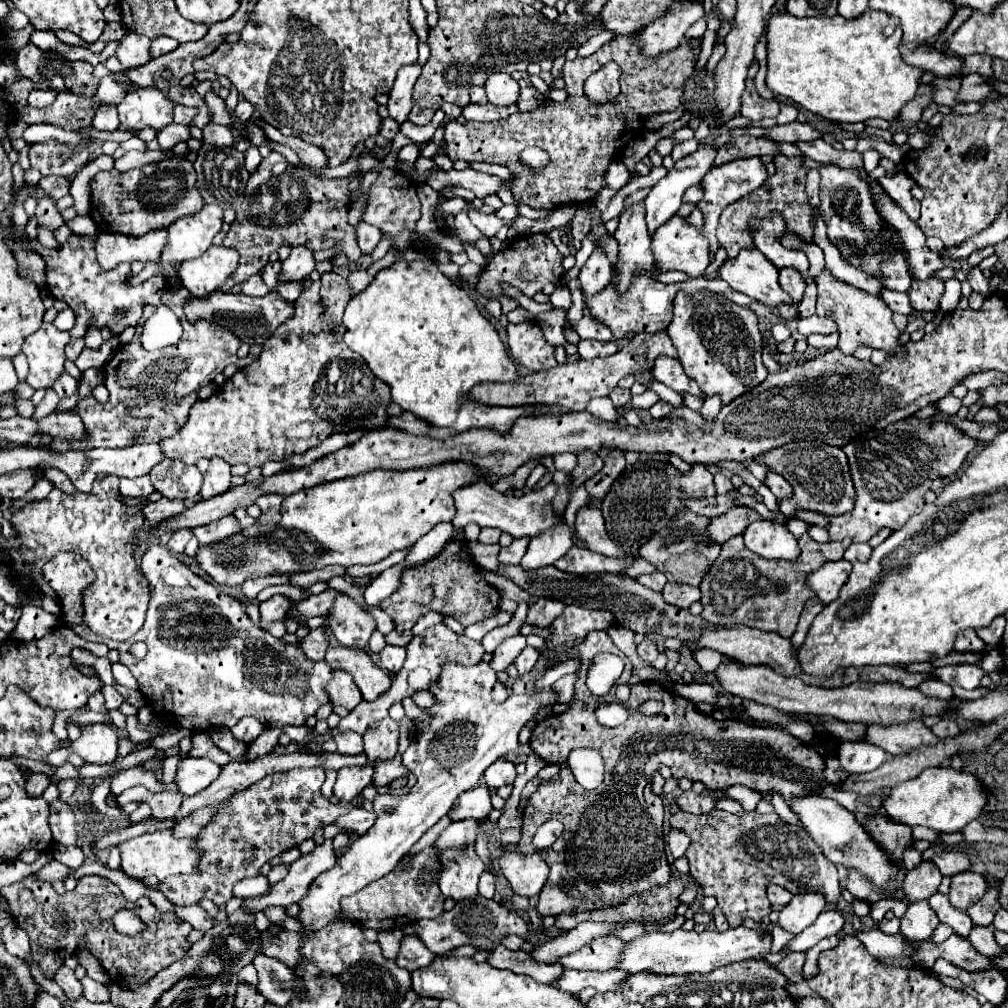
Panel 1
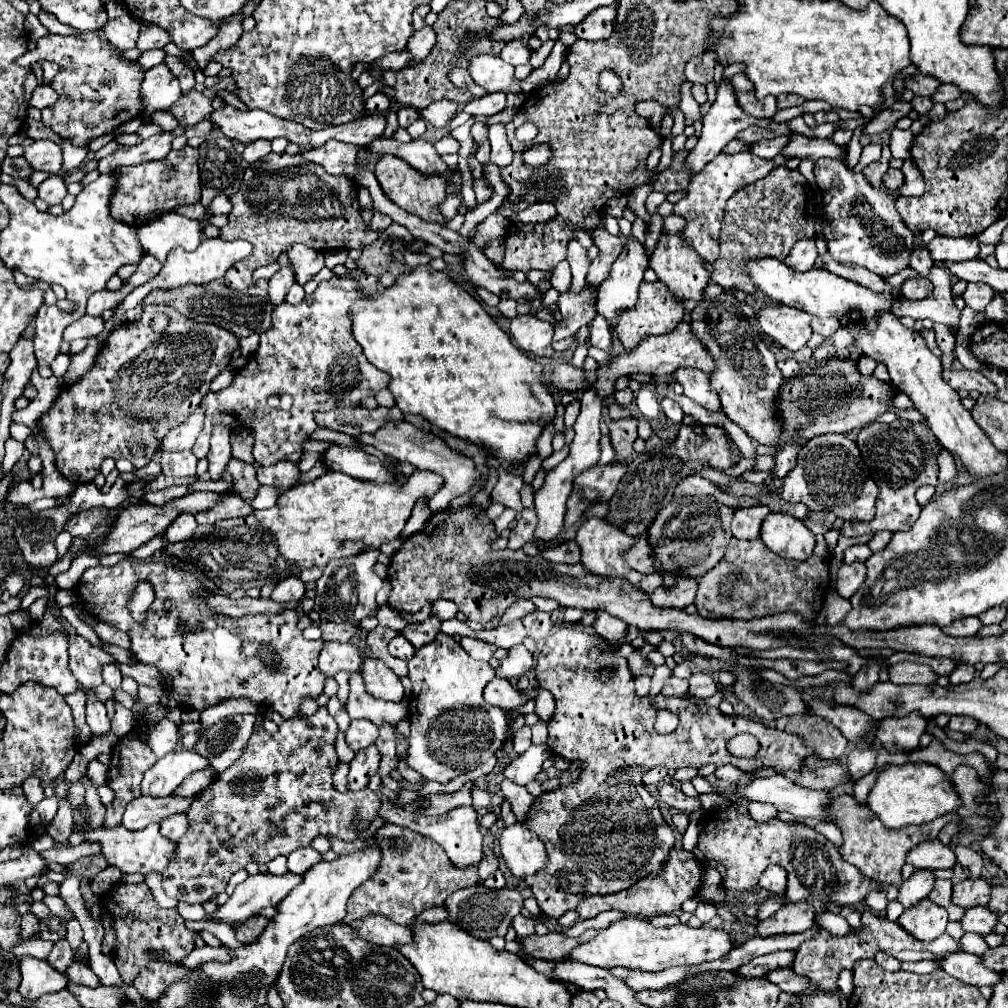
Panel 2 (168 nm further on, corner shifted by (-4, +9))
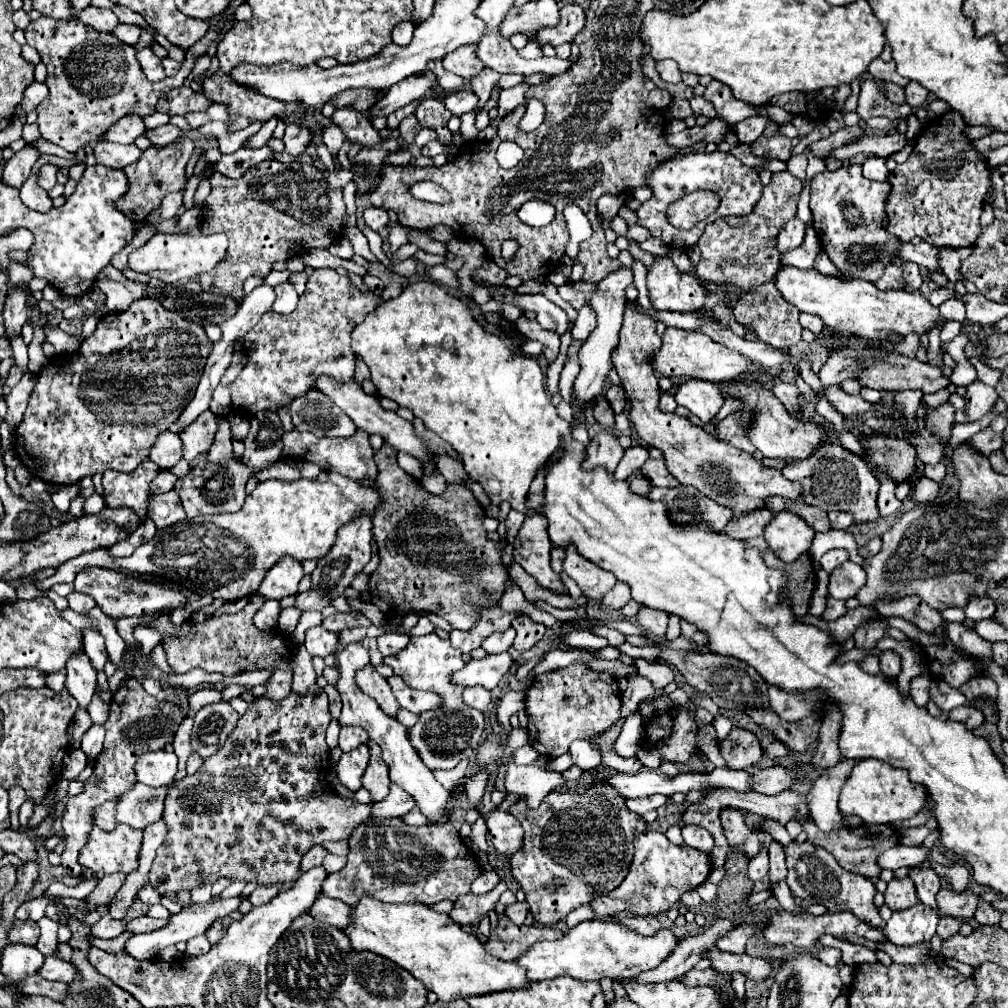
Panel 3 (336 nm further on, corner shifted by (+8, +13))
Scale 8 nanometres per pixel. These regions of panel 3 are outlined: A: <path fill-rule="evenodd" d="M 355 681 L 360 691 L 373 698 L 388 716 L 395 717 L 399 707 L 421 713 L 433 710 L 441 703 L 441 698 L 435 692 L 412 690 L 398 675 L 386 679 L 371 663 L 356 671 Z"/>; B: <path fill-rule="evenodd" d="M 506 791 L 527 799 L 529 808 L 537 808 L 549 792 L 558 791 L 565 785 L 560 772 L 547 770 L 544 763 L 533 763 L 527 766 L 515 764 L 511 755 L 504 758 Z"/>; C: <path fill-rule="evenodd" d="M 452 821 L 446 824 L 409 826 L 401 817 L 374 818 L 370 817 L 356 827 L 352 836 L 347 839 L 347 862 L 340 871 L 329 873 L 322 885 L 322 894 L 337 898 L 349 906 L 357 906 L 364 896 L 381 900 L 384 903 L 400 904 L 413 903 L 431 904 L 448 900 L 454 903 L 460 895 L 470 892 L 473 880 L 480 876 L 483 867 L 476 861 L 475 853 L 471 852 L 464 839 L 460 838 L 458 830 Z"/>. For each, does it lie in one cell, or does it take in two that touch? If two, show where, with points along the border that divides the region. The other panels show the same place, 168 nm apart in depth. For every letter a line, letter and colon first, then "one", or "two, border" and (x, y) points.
A: two, border (387, 679), (387, 683), (399, 706)
B: one
C: one

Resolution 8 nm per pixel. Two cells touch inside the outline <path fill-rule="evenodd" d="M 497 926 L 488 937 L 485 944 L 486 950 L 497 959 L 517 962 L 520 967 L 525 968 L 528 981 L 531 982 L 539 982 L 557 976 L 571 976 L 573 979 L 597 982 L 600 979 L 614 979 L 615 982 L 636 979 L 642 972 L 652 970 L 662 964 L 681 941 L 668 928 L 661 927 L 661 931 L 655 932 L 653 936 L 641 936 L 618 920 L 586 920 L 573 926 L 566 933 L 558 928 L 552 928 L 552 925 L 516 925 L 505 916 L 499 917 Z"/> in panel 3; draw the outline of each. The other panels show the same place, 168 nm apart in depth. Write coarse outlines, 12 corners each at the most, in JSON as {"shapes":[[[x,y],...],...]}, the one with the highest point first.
{"shapes":[[[499,917],[485,948],[515,961],[533,944],[565,933],[552,925],[516,925]],[[586,920],[515,960],[528,981],[623,982],[662,964],[681,939]]]}

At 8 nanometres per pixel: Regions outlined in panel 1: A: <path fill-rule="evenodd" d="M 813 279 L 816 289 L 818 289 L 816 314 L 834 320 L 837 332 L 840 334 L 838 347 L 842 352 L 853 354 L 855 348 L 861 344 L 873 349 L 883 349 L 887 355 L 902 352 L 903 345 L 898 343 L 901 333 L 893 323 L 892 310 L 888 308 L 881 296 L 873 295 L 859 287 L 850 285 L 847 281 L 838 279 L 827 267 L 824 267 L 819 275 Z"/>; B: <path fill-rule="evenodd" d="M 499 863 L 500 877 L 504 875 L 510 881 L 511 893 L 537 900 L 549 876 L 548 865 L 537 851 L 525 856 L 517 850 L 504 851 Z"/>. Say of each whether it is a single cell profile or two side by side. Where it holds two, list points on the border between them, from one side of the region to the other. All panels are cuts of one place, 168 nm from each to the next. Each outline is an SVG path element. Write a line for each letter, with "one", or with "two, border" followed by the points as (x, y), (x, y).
A: one
B: one

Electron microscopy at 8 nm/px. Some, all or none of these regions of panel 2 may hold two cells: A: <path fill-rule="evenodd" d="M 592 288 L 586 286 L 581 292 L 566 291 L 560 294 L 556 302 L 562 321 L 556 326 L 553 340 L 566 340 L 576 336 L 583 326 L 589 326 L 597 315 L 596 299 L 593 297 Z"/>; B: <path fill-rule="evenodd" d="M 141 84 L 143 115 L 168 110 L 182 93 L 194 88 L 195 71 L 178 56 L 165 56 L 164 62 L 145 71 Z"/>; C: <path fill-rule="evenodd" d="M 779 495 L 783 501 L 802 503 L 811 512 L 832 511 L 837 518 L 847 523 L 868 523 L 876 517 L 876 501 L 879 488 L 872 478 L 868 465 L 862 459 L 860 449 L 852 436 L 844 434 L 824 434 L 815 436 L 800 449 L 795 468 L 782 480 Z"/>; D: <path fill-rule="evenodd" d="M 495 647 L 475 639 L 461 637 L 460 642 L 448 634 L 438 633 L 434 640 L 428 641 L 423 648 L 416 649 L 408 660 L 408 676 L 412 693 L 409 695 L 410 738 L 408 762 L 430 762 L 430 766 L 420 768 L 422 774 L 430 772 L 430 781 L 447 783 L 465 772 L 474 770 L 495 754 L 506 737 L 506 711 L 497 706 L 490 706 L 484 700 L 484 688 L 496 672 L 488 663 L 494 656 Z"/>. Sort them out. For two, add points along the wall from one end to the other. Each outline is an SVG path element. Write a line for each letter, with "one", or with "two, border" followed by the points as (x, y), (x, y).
A: one
B: two, border (164, 61), (174, 77), (182, 92)
C: one
D: two, border (460, 642), (461, 647), (472, 657), (487, 662)

